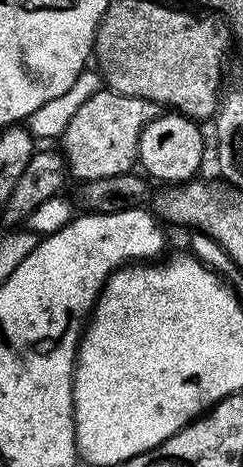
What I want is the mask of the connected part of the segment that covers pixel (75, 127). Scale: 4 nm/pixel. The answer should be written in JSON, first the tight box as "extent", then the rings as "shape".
{"extent":[59,87,159,182],"shape":[[[108,87],[102,88],[78,107],[59,138],[68,172],[72,176],[74,173],[78,182],[107,179],[130,172],[138,164],[137,148],[143,127],[157,116],[159,107],[154,101],[144,101],[114,93]]]}

